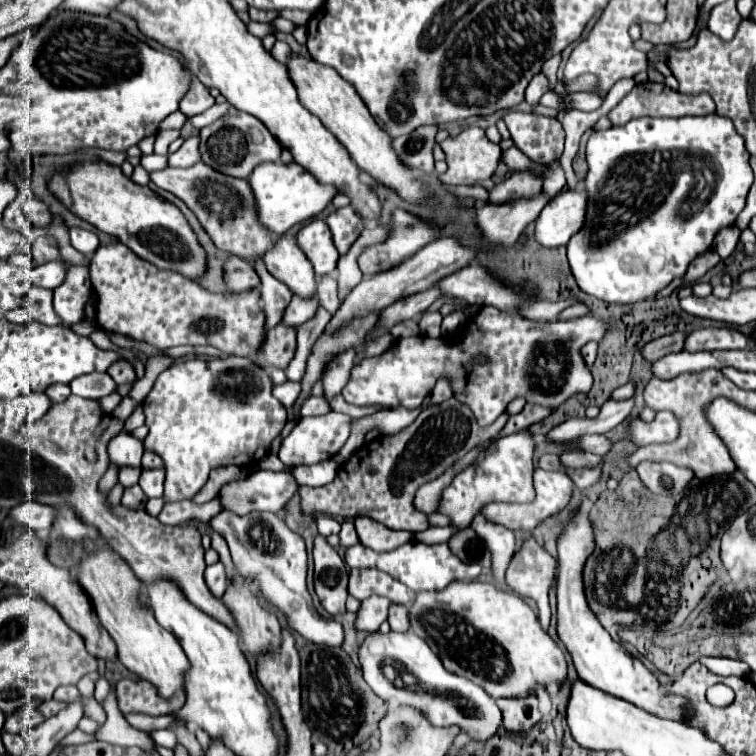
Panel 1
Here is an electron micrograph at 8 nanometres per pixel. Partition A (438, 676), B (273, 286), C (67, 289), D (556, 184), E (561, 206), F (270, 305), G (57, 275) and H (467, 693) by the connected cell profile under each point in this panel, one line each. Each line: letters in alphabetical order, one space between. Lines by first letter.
A H
B F
C
D
E
G

